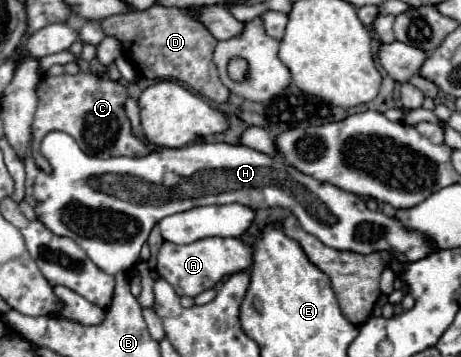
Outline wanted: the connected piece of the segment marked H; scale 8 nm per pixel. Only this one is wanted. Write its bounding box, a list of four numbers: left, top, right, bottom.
[26,131,438,275]

